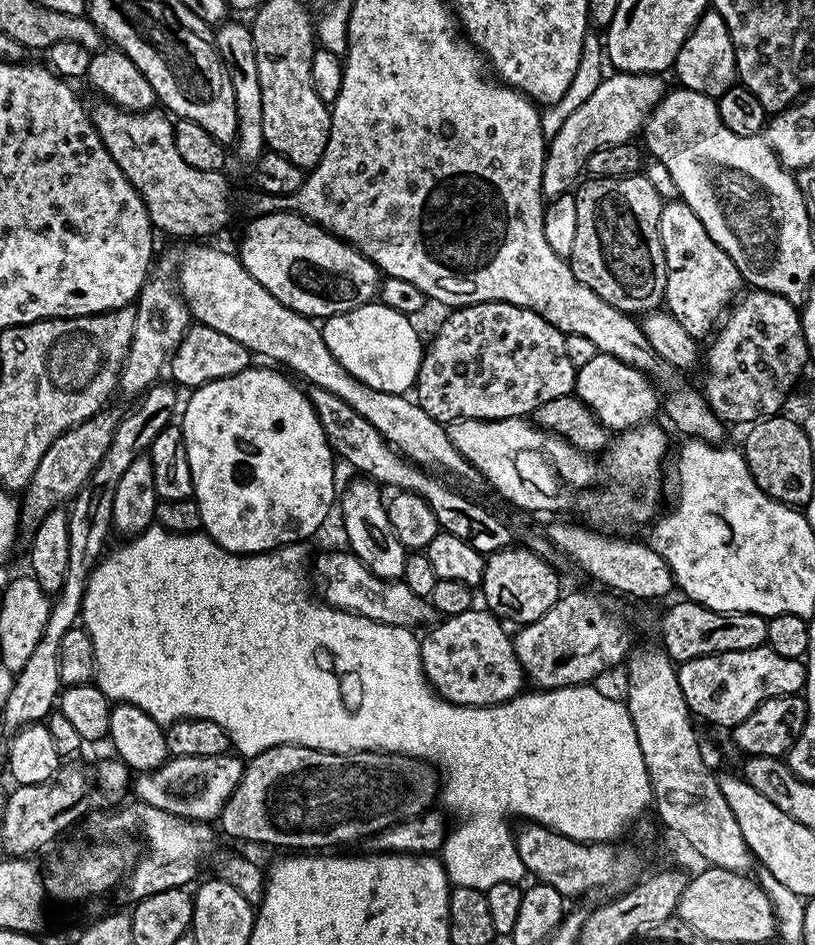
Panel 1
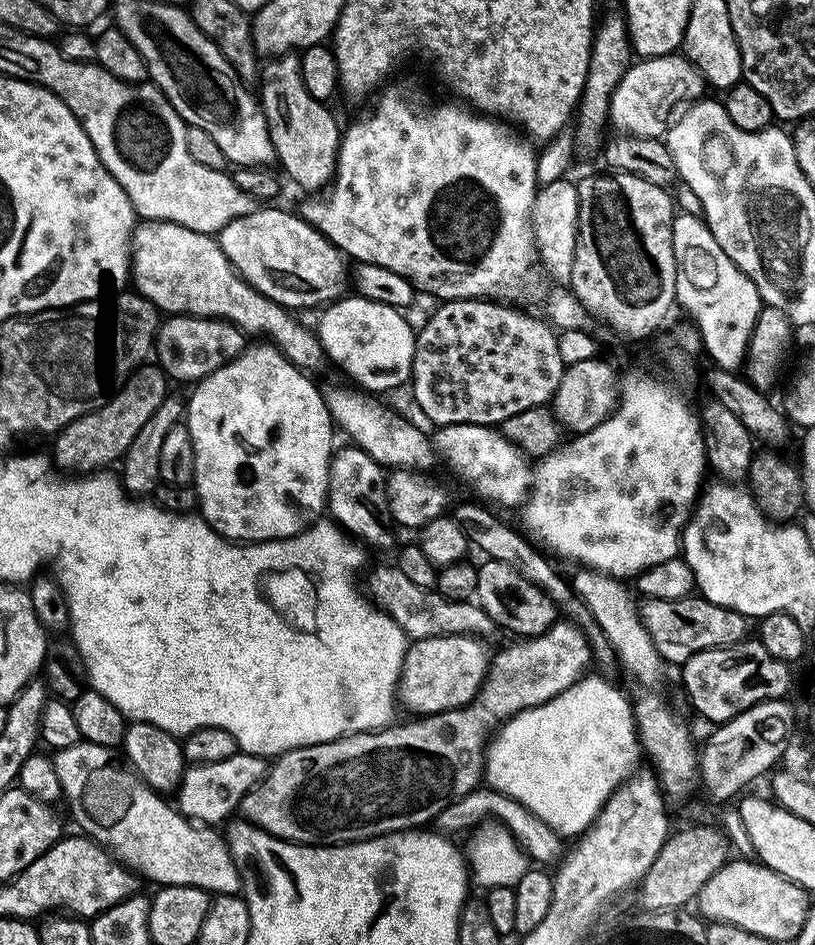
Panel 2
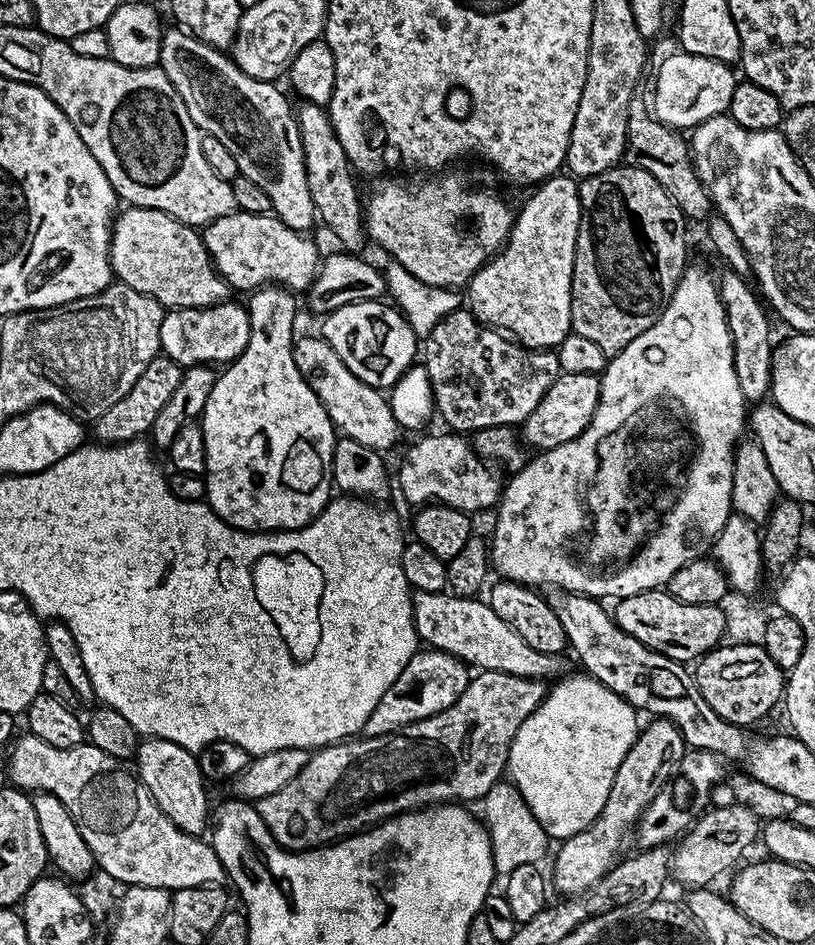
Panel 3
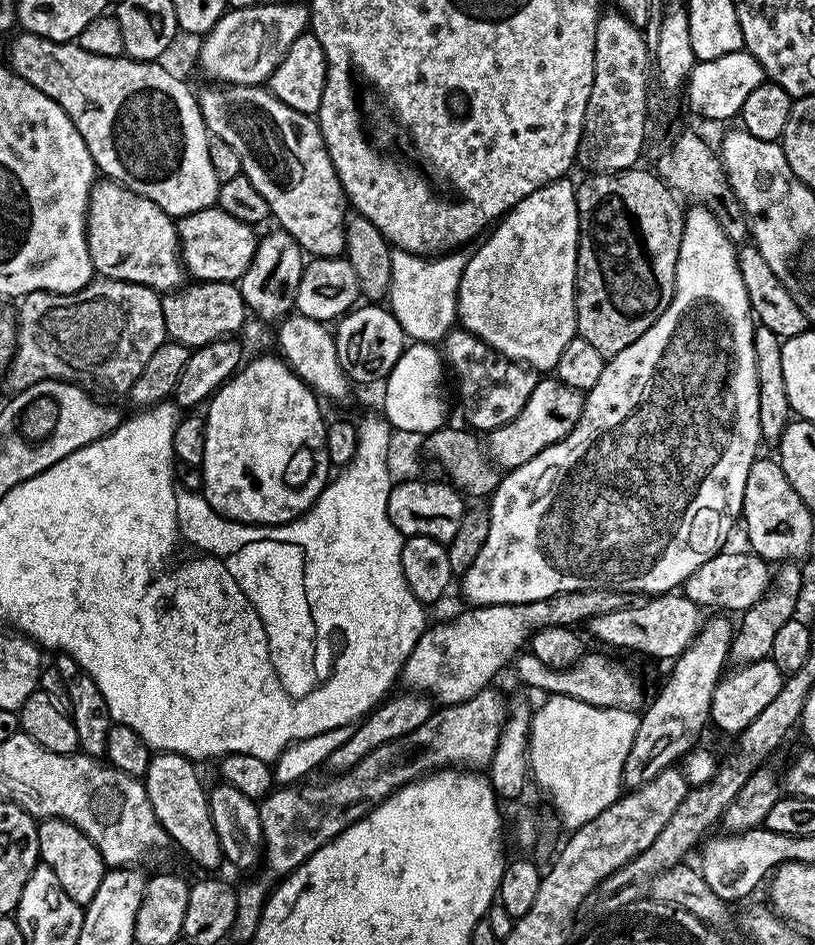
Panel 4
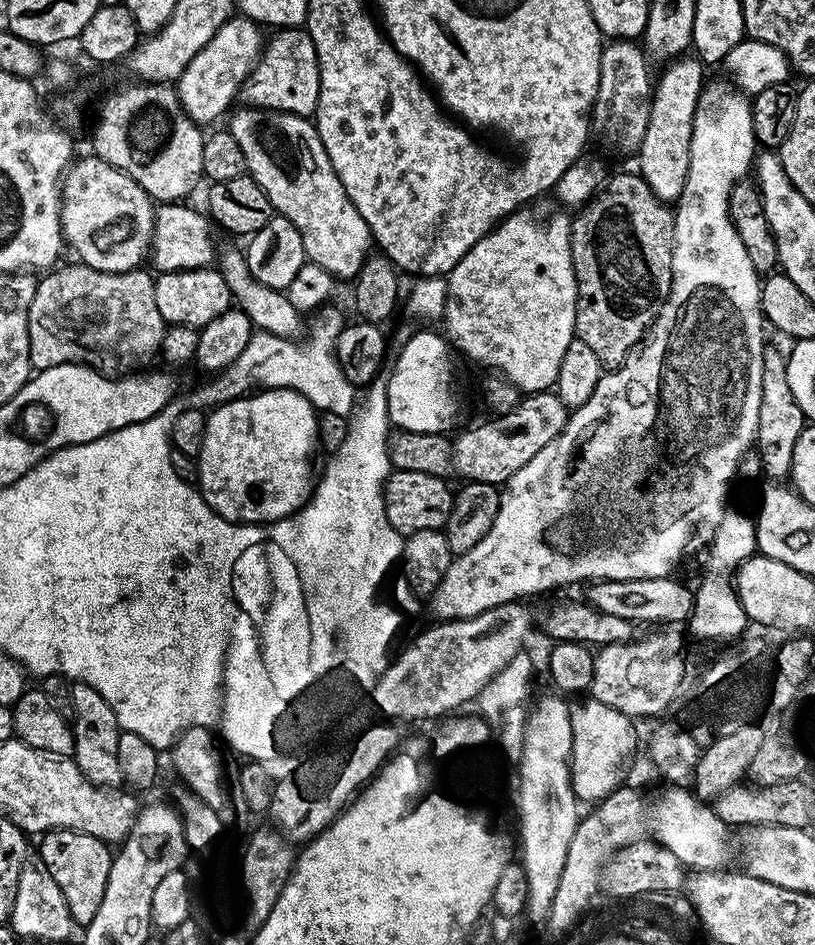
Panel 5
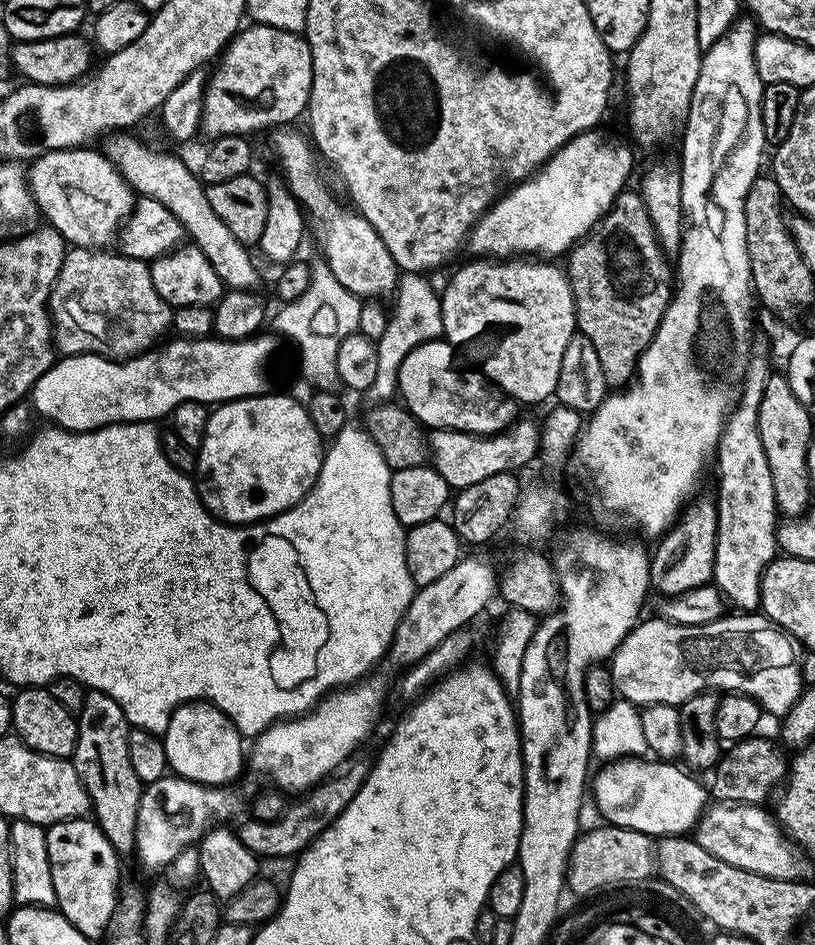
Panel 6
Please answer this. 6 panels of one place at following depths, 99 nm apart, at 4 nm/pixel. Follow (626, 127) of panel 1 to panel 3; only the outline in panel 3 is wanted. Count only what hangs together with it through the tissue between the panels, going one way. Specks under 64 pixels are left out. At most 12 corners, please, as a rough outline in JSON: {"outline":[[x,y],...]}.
{"outline":[[676,50],[656,72],[655,119],[691,130],[725,115],[729,65]]}

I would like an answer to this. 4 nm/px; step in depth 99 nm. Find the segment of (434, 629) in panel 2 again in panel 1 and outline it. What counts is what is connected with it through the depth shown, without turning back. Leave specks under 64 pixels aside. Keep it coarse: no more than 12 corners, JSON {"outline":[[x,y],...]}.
{"outline":[[350,550],[316,560],[323,603],[415,629],[434,609]]}

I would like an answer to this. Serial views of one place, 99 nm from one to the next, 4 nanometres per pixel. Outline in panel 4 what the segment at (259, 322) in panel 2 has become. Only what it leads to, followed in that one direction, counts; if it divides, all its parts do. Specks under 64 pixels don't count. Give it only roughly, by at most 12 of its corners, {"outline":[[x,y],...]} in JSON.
{"outline":[[100,178],[93,269],[161,294],[185,283],[176,220]]}

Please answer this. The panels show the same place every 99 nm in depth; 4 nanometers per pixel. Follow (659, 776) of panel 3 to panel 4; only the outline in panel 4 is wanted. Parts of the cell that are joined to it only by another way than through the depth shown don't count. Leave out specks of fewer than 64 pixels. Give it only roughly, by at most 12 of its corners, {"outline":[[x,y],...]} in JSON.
{"outline":[[705,619],[647,701],[624,763],[641,788],[697,747],[733,621]]}

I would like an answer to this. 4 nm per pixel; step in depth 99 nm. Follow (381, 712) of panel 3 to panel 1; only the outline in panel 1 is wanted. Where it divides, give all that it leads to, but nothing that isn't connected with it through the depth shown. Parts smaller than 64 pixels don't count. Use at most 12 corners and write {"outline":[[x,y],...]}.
{"outline":[[463,612],[420,640],[428,683],[482,708],[526,677],[499,616]]}

